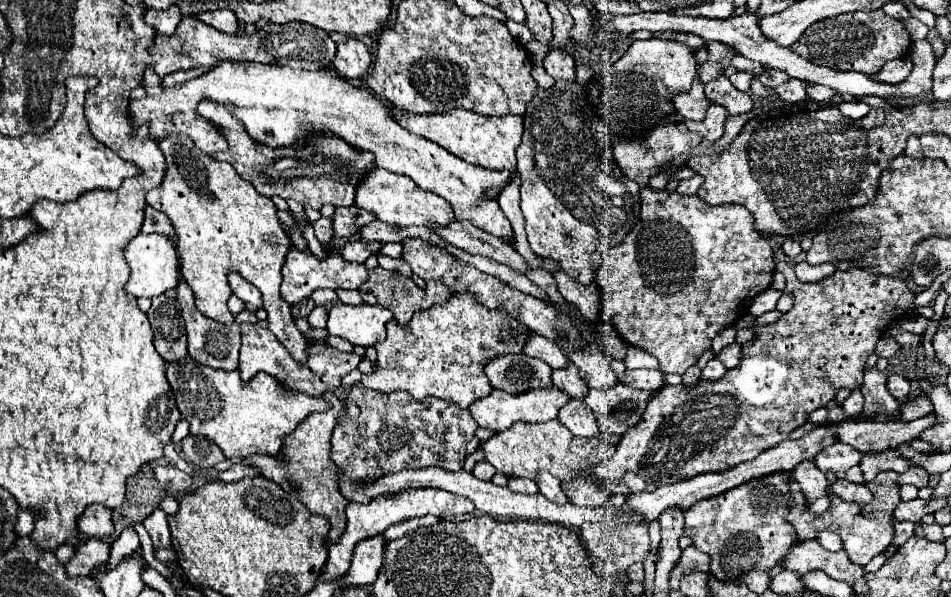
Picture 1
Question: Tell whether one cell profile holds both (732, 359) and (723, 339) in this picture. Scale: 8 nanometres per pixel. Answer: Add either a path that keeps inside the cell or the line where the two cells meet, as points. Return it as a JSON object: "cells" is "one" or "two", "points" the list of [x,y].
{"cells":"two","points":[[717,355],[718,352],[721,352],[724,348],[726,348],[726,346],[729,346],[730,344],[733,344],[736,341]]}

